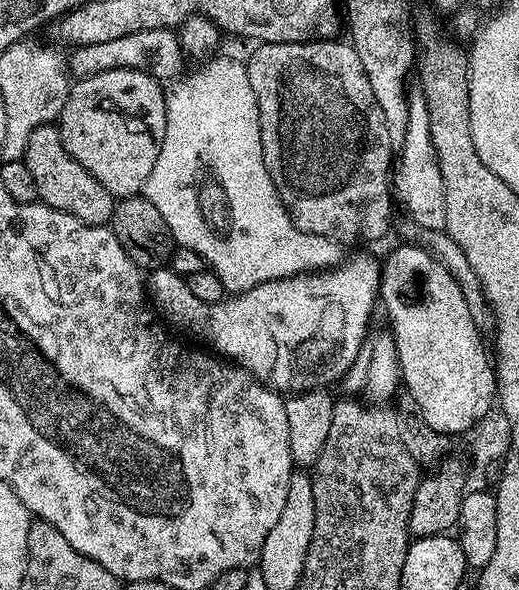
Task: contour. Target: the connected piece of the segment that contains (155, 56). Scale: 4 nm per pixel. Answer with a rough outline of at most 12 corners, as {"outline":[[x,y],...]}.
{"outline":[[172,28],[141,30],[75,47],[80,80],[144,70],[158,81],[183,71]]}

